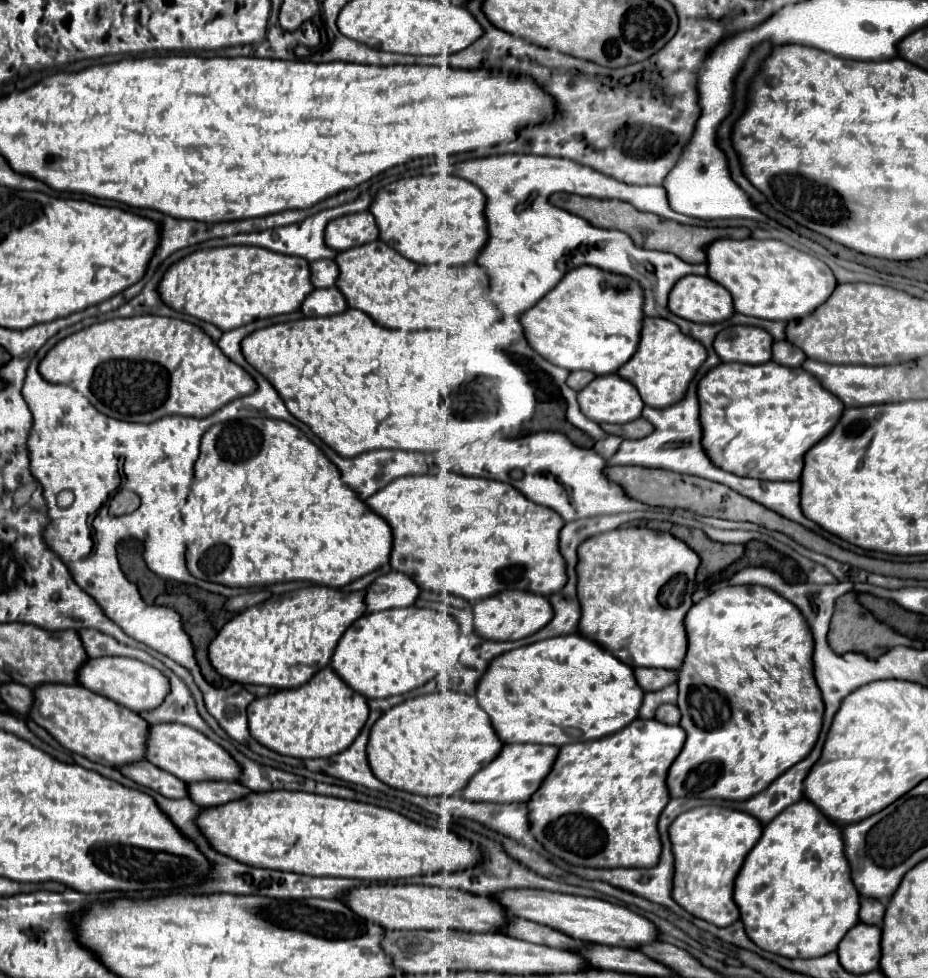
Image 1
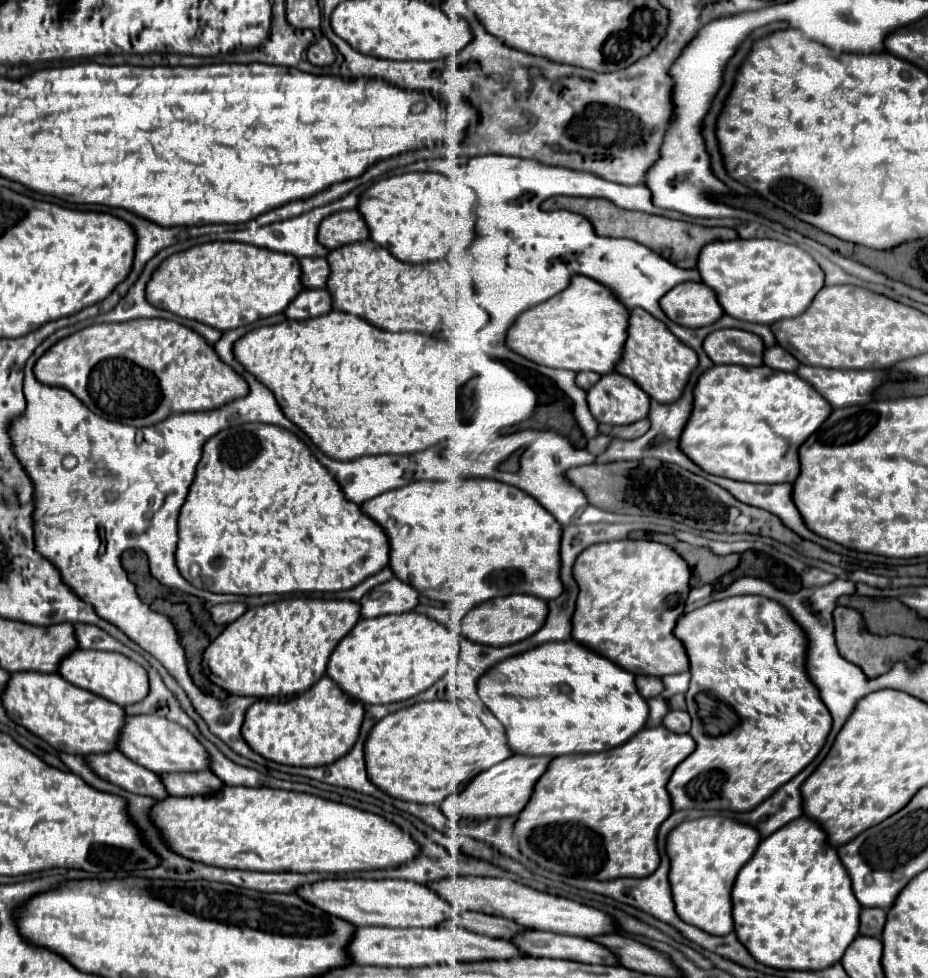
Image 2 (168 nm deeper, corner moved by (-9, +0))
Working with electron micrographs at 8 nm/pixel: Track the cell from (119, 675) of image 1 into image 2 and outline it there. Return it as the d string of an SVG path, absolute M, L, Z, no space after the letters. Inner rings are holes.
M77 648L75 652L71 652L71 656L67 656L59 664L59 676L71 682L73 686L89 690L119 706L141 702L149 692L149 680L145 670L137 662L127 660L123 654L117 654L117 652L97 652L97 650Z

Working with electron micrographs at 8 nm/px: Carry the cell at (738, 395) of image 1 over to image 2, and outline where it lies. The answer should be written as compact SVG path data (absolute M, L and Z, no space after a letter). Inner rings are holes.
M713 366L699 376L693 388L693 412L679 436L679 448L707 474L741 482L793 484L799 476L799 446L829 414L831 406L827 406L827 400L823 400L823 396L819 398L819 394L793 372L779 372L767 366Z

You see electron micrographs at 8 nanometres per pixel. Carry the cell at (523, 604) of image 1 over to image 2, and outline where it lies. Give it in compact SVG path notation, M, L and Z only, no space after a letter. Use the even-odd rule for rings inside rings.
M513 594L505 598L493 598L487 600L473 610L461 620L461 632L467 640L475 644L485 644L485 646L509 646L515 642L521 642L535 634L545 618L547 618L547 602L529 594Z

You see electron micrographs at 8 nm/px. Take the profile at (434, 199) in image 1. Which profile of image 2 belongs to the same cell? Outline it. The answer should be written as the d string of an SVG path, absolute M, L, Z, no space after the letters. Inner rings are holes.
M407 172L391 178L383 178L371 184L359 200L359 214L367 220L367 228L371 230L369 240L387 248L397 260L407 264L421 264L429 260L441 260L447 256L451 246L459 244L459 248L467 248L475 238L475 192L461 184L459 180L451 180L437 172Z

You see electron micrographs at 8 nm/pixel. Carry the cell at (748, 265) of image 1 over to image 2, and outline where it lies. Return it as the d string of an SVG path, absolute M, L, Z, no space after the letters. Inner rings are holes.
M737 238L727 242L711 242L701 250L697 270L701 274L701 282L717 294L717 302L727 316L755 324L773 324L777 320L803 314L805 308L811 304L813 296L823 288L823 270L805 250L769 238Z

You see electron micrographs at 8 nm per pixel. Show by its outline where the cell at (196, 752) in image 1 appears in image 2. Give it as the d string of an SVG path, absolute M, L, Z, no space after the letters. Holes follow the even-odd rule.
M155 714L127 716L127 726L123 726L123 734L119 734L119 752L155 774L209 770L209 756L197 738L179 724Z

